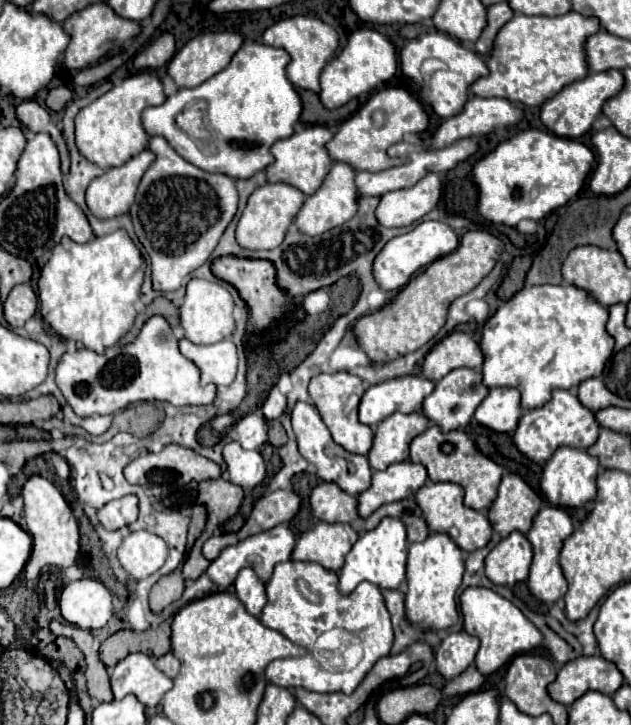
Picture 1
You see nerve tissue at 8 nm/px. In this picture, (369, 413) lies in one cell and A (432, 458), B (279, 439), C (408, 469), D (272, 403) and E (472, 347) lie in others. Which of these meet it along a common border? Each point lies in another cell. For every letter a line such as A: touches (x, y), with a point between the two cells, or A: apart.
A: apart
B: apart
C: apart
D: apart
E: touches (428, 378)

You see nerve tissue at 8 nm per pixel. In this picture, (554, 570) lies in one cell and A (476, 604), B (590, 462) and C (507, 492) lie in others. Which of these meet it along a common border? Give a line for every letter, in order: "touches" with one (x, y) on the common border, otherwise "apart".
A: apart
B: touches (555, 505)
C: touches (533, 519)

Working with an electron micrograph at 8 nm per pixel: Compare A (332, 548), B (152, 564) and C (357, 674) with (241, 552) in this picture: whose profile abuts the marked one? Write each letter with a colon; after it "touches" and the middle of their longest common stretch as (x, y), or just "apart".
A: touches (293, 548)
B: apart
C: touches (274, 568)

